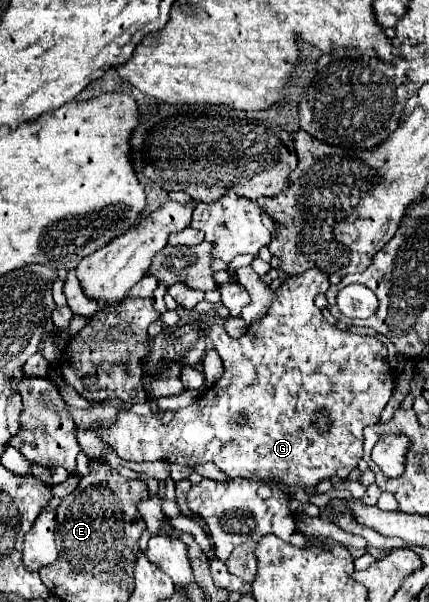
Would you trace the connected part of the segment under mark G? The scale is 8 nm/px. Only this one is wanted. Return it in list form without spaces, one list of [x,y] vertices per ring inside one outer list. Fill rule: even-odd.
[[[311,268],[311,270],[305,270],[303,274],[299,276],[293,276],[293,278],[287,278],[277,294],[275,294],[275,300],[273,304],[269,306],[269,312],[267,316],[263,316],[261,320],[253,322],[247,332],[241,336],[241,338],[231,338],[225,328],[221,324],[213,324],[211,330],[209,330],[209,338],[213,342],[213,348],[219,352],[221,360],[223,360],[223,376],[211,386],[211,390],[205,390],[203,396],[187,406],[187,408],[181,408],[177,410],[175,418],[169,422],[169,424],[163,424],[161,422],[161,410],[155,410],[151,416],[137,416],[133,414],[131,410],[119,410],[111,404],[105,404],[105,406],[95,406],[95,408],[87,408],[87,410],[79,410],[79,408],[67,408],[69,416],[73,418],[73,422],[79,426],[79,428],[85,428],[85,430],[93,430],[105,444],[109,444],[117,456],[125,462],[155,462],[155,460],[163,460],[163,462],[177,462],[177,464],[185,464],[185,466],[197,466],[197,464],[205,464],[205,462],[215,462],[221,470],[225,470],[231,478],[253,478],[253,480],[263,480],[263,482],[273,482],[273,484],[285,484],[285,486],[297,486],[301,490],[305,490],[305,494],[313,496],[317,494],[317,484],[323,480],[323,478],[333,478],[333,476],[339,476],[339,478],[347,478],[351,474],[351,470],[357,468],[359,460],[361,460],[361,448],[363,448],[363,428],[365,426],[373,426],[377,424],[379,420],[379,412],[387,406],[387,402],[391,400],[393,396],[393,390],[395,390],[395,376],[391,374],[391,366],[387,362],[387,348],[373,336],[355,336],[351,332],[343,332],[339,330],[337,326],[329,324],[323,316],[323,312],[315,306],[315,298],[321,294],[321,292],[327,292],[329,290],[329,278],[327,274],[323,274],[319,268]],[[319,412],[325,412],[329,416],[329,426],[327,430],[319,428],[315,418]]]

